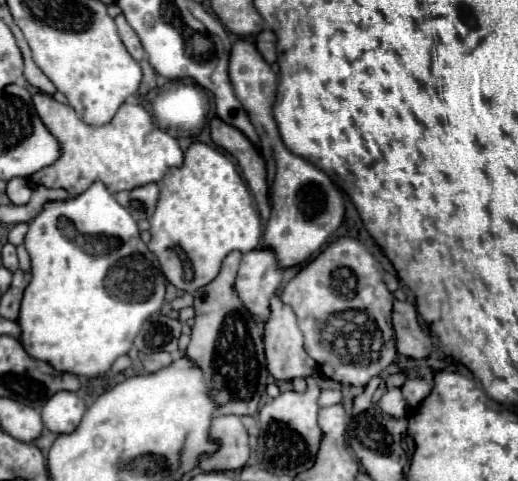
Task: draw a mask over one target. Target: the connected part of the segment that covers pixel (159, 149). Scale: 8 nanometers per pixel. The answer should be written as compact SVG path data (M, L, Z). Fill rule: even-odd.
M38 92L34 106L46 128L58 138L62 156L48 168L36 172L30 182L46 188L64 188L70 196L82 194L92 182L100 180L110 192L134 190L150 182L160 182L166 168L182 166L184 152L174 136L154 126L152 116L140 104L122 104L112 122L104 126L84 124L72 106L56 102L52 96ZM150 128L150 132L148 132Z

